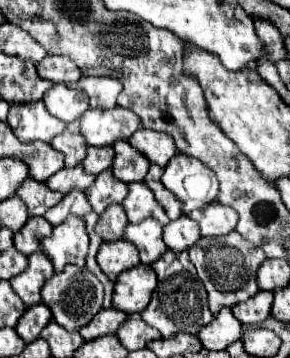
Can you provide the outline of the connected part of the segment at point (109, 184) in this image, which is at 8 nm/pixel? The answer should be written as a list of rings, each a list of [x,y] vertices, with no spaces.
[[[105,170],[97,176],[95,184],[85,190],[85,196],[97,214],[103,214],[107,206],[121,204],[127,194],[127,184],[113,178],[111,170]]]

